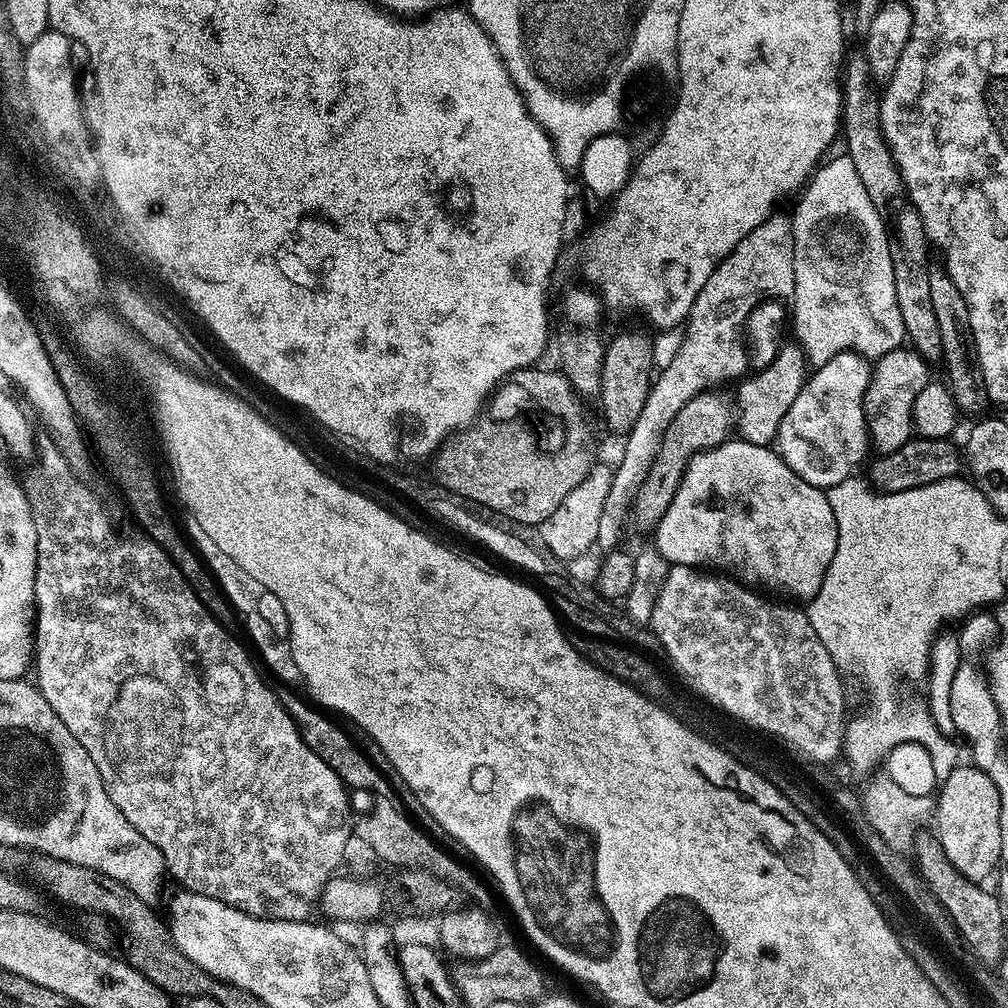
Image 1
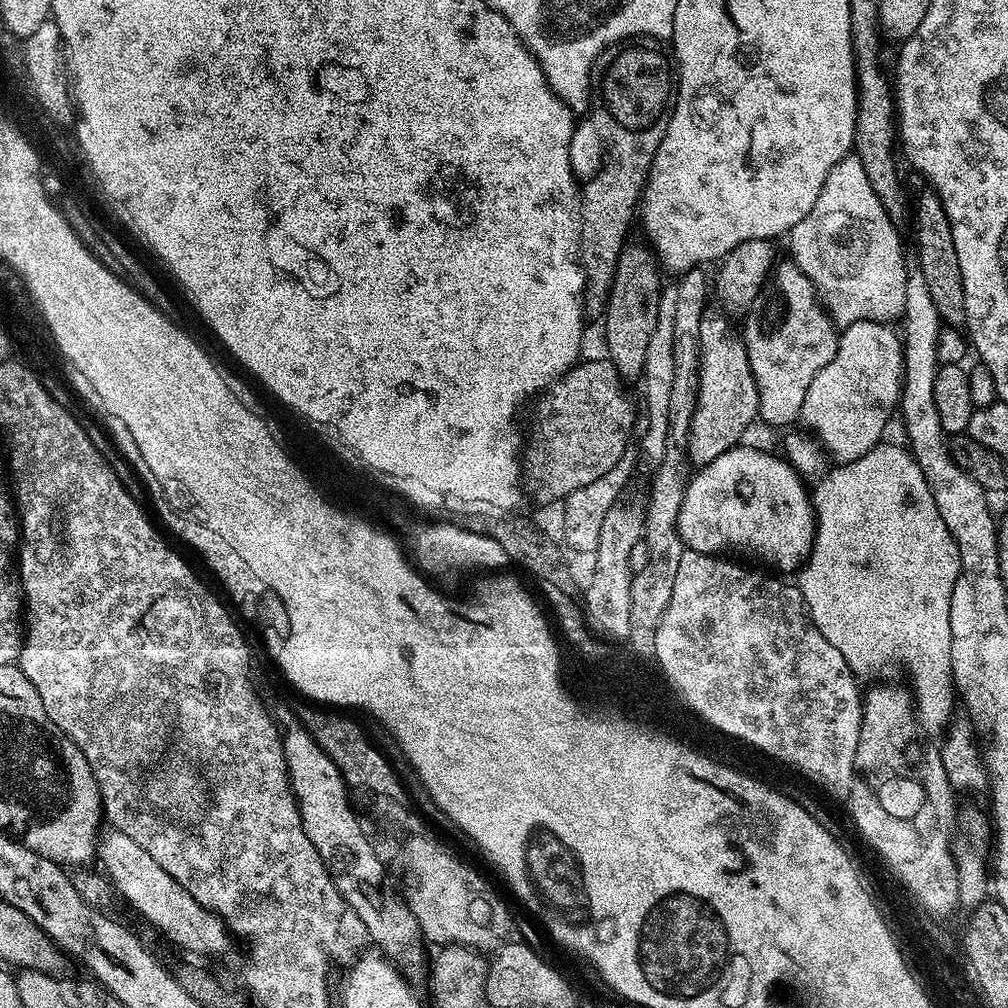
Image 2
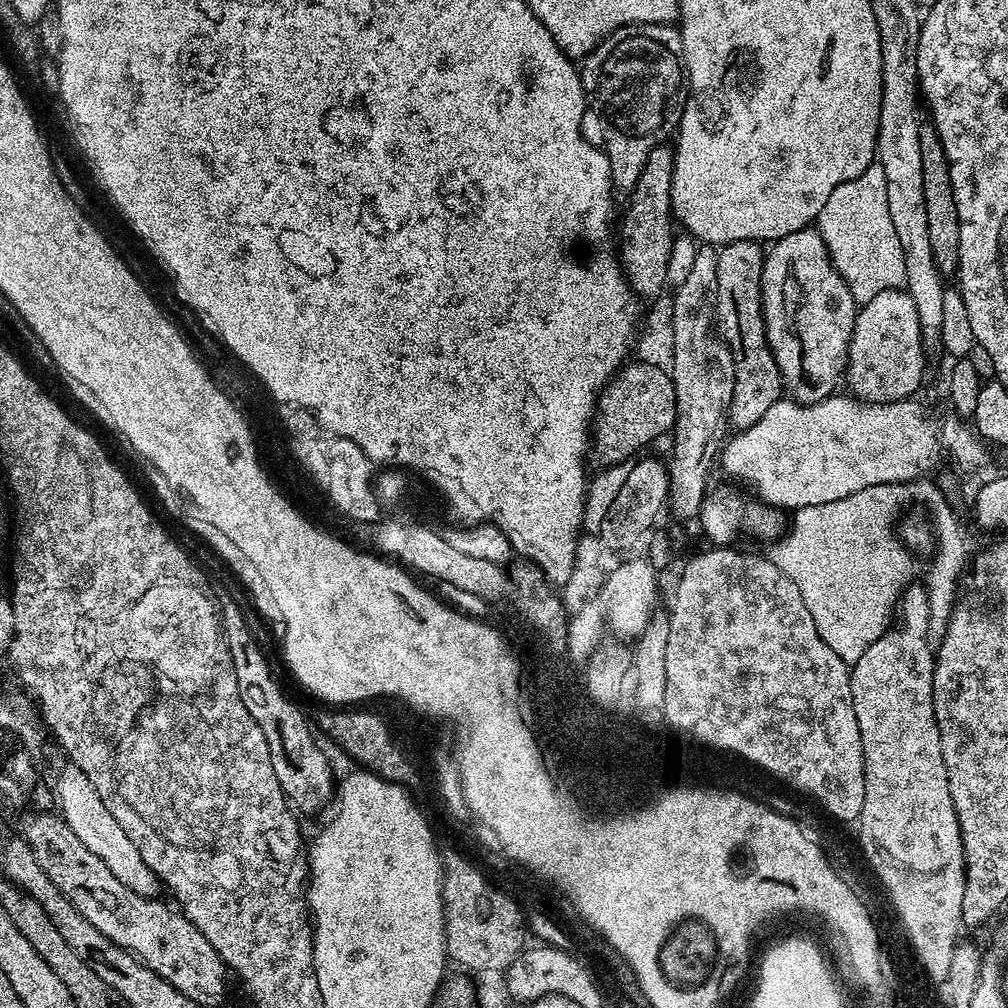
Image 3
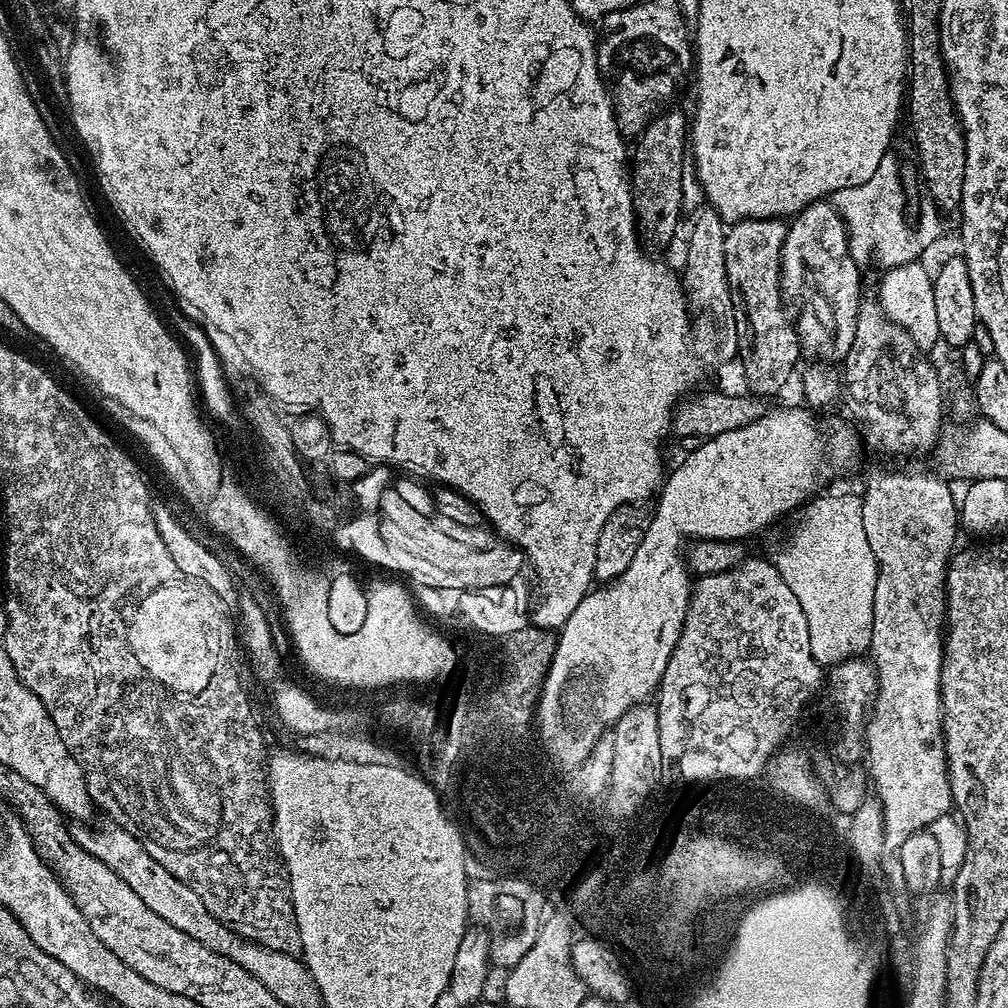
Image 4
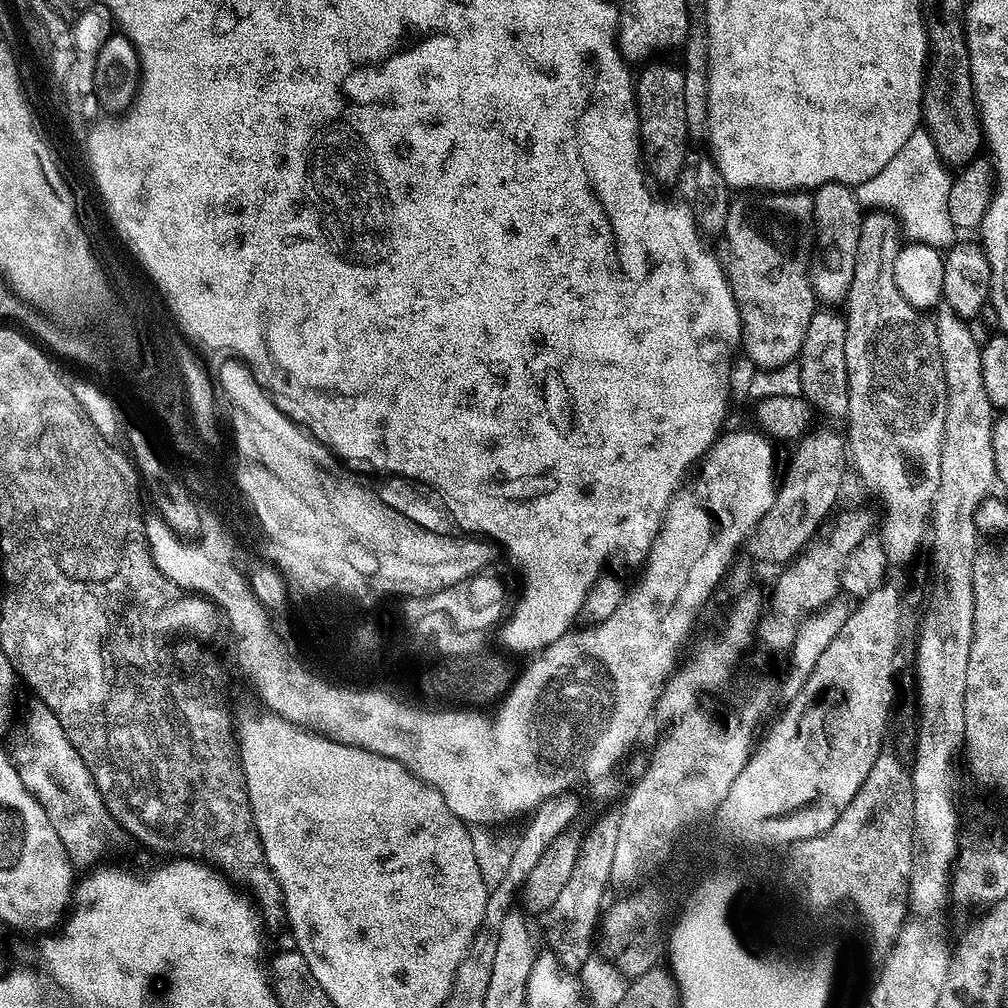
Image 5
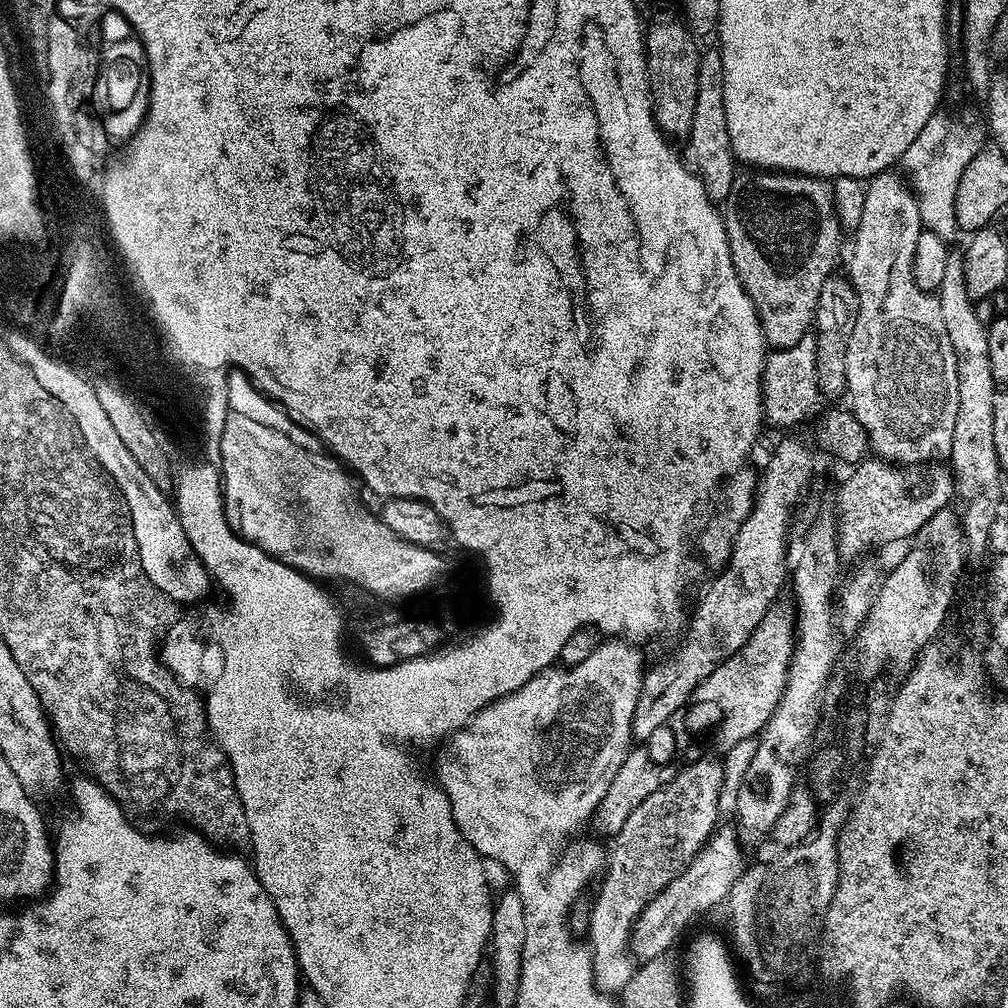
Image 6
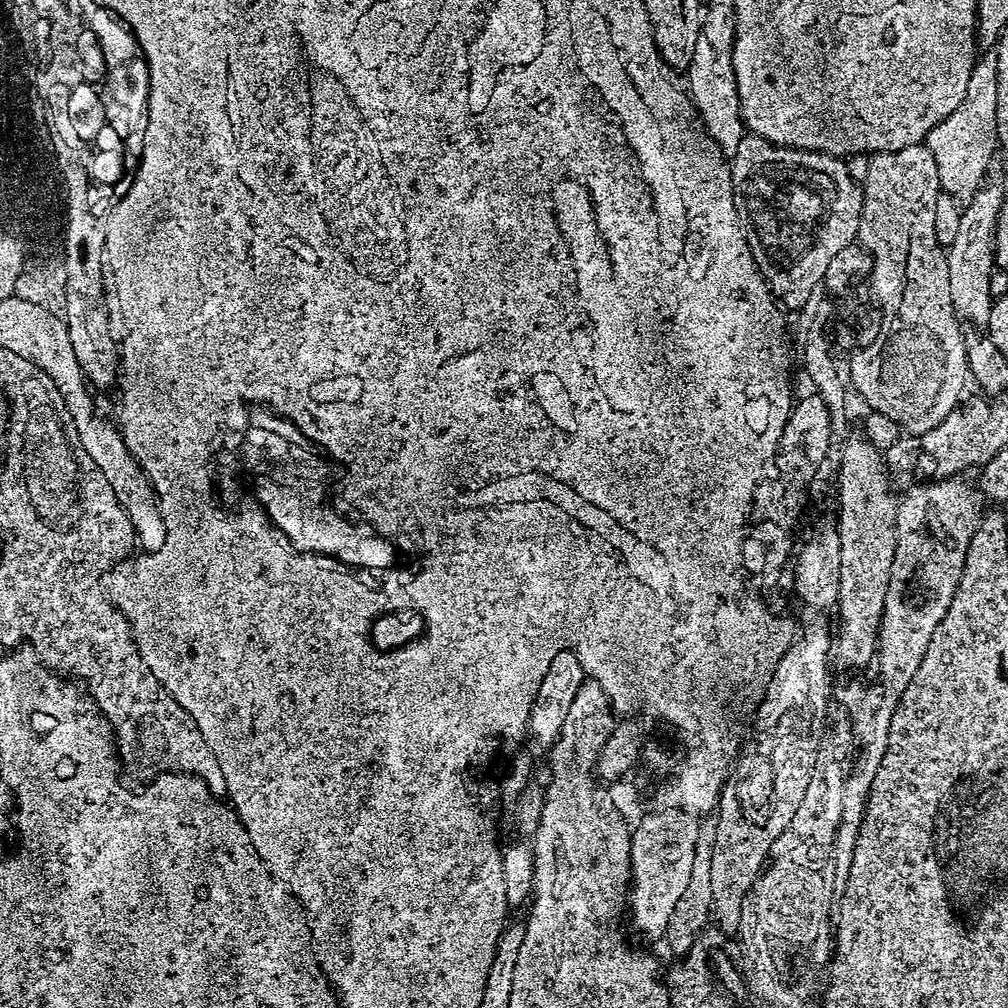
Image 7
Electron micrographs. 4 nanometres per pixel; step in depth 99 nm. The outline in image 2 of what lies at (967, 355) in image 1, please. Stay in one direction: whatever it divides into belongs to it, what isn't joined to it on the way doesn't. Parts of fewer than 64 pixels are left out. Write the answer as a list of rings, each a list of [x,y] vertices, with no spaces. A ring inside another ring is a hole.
[[[927,190],[914,200],[914,216],[916,212],[916,244],[920,250],[916,254],[918,270],[930,290],[930,298],[934,298],[934,306],[938,306],[940,319],[948,326],[967,325],[966,290],[962,286],[962,266],[958,266],[958,249],[954,247],[954,230],[950,230],[950,218],[946,216],[944,203],[935,190]]]

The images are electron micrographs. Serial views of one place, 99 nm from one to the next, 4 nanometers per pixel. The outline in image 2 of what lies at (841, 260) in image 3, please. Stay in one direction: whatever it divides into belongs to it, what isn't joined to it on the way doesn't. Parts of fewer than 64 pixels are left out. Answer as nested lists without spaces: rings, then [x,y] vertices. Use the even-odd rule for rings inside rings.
[[[849,154],[834,166],[834,170],[830,170],[830,174],[826,174],[826,182],[822,182],[822,194],[818,194],[814,210],[810,210],[810,214],[806,214],[806,218],[802,218],[802,222],[792,228],[790,239],[791,259],[802,270],[802,274],[810,278],[833,324],[847,326],[867,320],[886,324],[903,317],[910,268],[904,265],[904,248],[900,245],[896,228],[897,225],[886,214],[878,194],[874,194],[874,186],[870,186],[870,178],[866,178],[866,170],[857,156]]]

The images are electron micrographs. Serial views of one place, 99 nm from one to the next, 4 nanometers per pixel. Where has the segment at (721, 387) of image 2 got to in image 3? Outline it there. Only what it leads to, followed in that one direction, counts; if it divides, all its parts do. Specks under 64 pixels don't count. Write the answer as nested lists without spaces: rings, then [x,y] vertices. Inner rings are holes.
[[[739,240],[723,245],[716,253],[716,303],[714,305],[714,324],[718,329],[718,335],[732,350],[734,361],[734,390],[732,402],[728,406],[728,420],[733,429],[743,430],[754,426],[770,406],[774,406],[776,400],[781,399],[782,385],[780,383],[780,371],[776,365],[774,354],[768,345],[768,339],[764,333],[764,311],[760,301],[760,279],[762,278],[762,266],[764,265],[765,249],[754,240]]]

